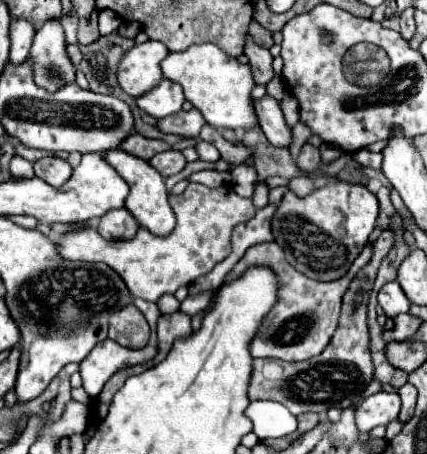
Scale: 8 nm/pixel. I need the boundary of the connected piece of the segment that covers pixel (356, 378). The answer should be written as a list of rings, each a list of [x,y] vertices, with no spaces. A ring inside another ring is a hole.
[[[384,230],[378,240],[374,242],[374,254],[370,258],[370,264],[364,266],[356,278],[350,282],[344,302],[342,302],[342,312],[338,320],[338,328],[330,340],[330,344],[324,348],[324,352],[312,360],[306,362],[282,362],[282,360],[272,360],[266,358],[264,362],[254,362],[252,364],[252,376],[248,384],[248,396],[250,400],[274,400],[284,404],[294,416],[302,412],[316,412],[316,414],[326,414],[328,408],[334,404],[334,408],[348,408],[350,398],[358,398],[366,386],[372,382],[374,374],[374,364],[370,358],[368,350],[368,326],[366,326],[366,302],[368,294],[372,290],[376,272],[380,268],[382,258],[388,254],[392,248],[392,232]],[[362,288],[364,292],[364,302],[356,308],[354,294]]]

